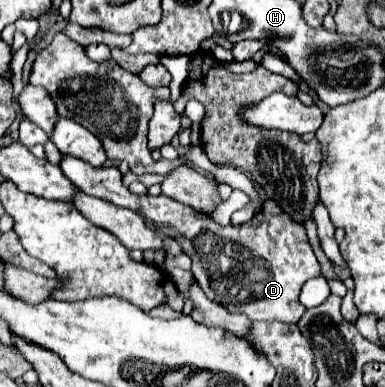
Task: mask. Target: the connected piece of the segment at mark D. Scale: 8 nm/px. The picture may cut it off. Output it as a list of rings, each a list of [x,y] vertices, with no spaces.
[[[63,156],[63,174],[85,194],[109,200],[117,206],[131,208],[151,218],[167,236],[177,238],[183,252],[193,260],[191,272],[209,300],[221,304],[229,312],[241,312],[249,320],[277,320],[297,324],[305,314],[305,306],[299,302],[301,286],[321,274],[319,262],[313,254],[305,228],[297,224],[287,212],[281,212],[279,204],[265,200],[263,210],[249,222],[239,226],[219,226],[207,216],[195,214],[189,206],[169,196],[135,196],[123,184],[119,168],[105,166],[93,168],[73,156]]]

